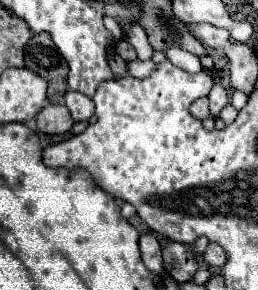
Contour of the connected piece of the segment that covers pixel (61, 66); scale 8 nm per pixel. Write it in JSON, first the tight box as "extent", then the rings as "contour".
{"extent":[24,34,68,102],"contour":[[[34,34],[24,48],[26,68],[40,74],[48,82],[48,100],[60,102],[68,90],[68,64],[60,56],[52,38],[44,34]]]}

